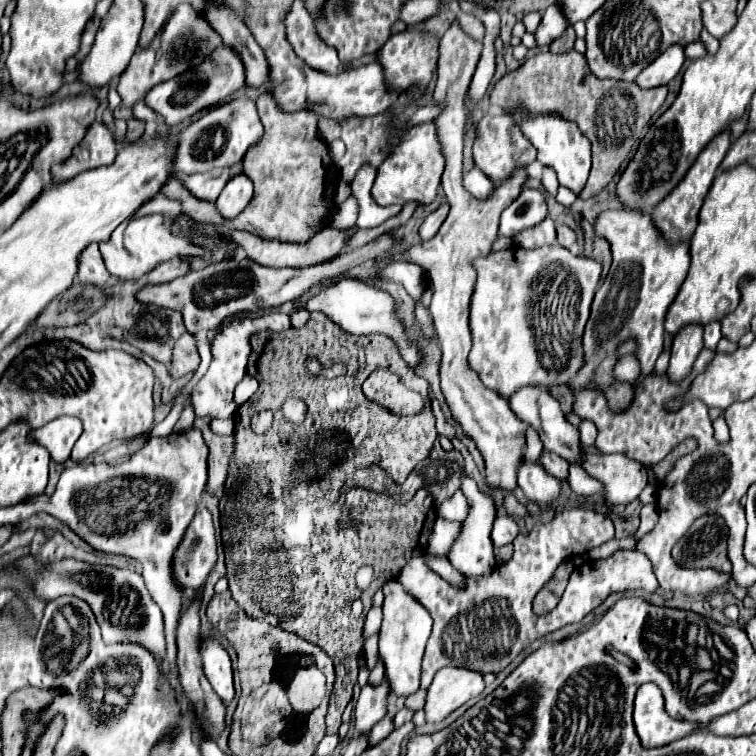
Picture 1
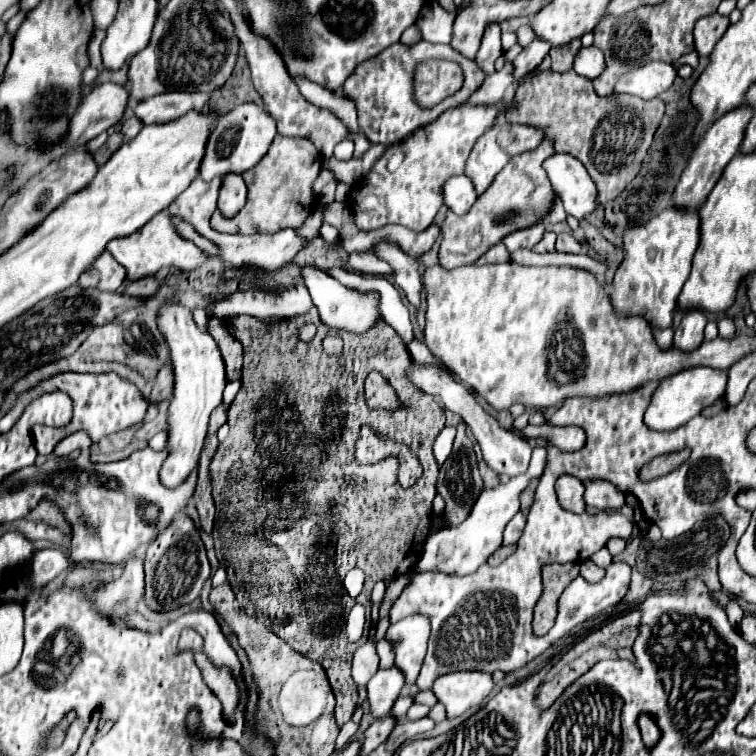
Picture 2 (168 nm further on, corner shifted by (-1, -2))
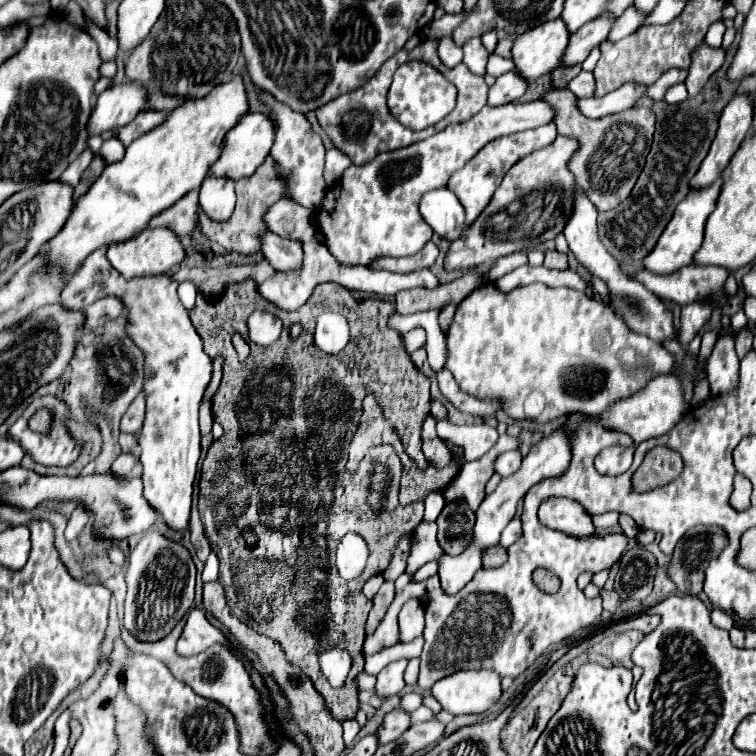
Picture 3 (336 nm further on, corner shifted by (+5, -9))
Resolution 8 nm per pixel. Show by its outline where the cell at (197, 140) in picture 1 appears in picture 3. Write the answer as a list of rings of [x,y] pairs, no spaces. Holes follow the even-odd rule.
[[[246,113],[238,121],[238,125],[234,125],[226,133],[226,139],[224,139],[224,145],[222,145],[222,153],[210,165],[210,175],[228,177],[228,179],[234,179],[234,181],[252,175],[260,167],[260,163],[264,163],[266,155],[272,149],[272,143],[274,143],[274,123],[272,123],[270,115],[264,115],[264,113]]]

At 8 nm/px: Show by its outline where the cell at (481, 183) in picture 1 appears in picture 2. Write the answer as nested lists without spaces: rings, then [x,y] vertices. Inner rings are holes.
[[[460,174],[460,176],[452,176],[448,182],[442,184],[442,198],[444,198],[444,206],[448,210],[462,216],[472,208],[472,204],[476,202],[478,196],[474,194],[474,186],[472,186],[470,178]]]

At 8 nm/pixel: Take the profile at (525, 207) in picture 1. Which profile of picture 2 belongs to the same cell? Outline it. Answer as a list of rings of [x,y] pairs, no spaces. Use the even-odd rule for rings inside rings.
[[[532,226],[532,230],[518,230],[518,232],[512,232],[506,236],[504,246],[508,248],[508,252],[516,252],[520,248],[534,248],[540,240],[542,240],[542,234],[544,234],[544,226]]]

